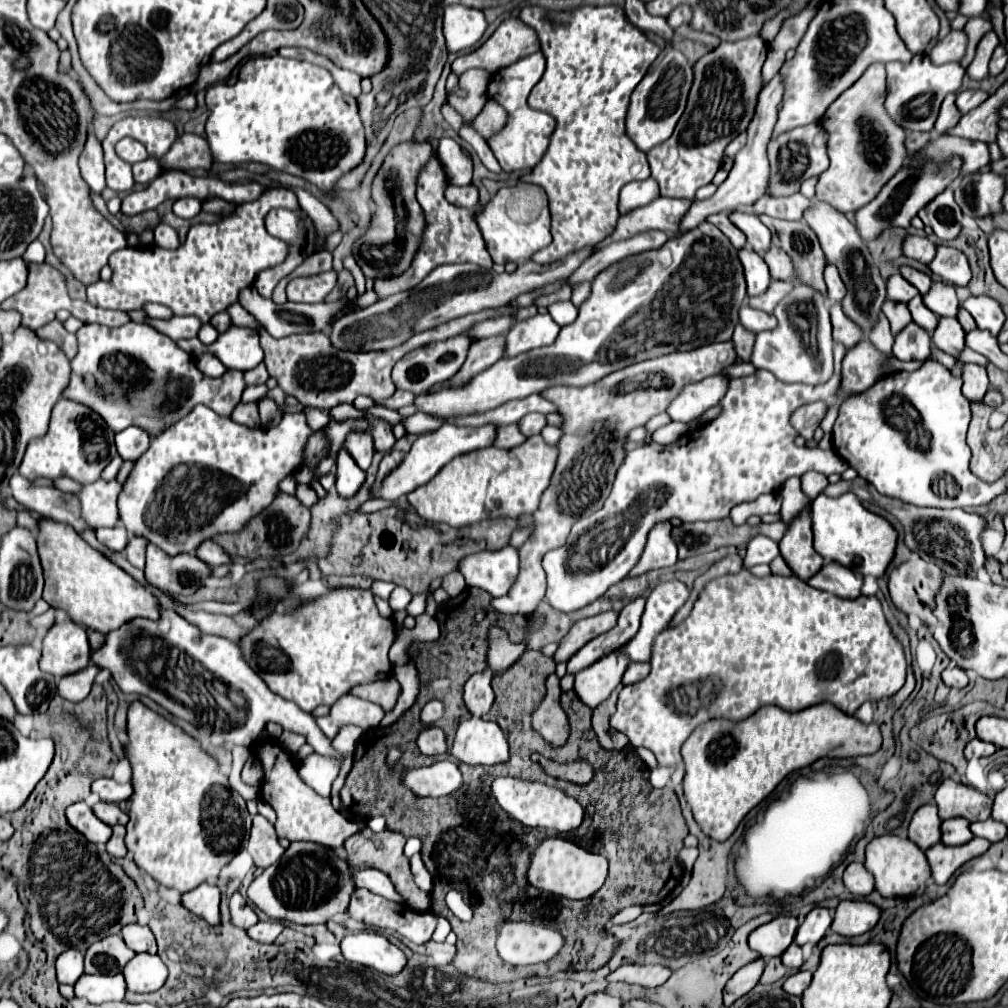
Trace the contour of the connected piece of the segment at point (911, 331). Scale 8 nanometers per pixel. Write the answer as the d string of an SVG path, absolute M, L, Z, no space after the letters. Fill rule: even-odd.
M916 323L906 325L896 337L892 345L892 355L900 361L912 361L912 359L928 359L930 357L930 335L918 327Z

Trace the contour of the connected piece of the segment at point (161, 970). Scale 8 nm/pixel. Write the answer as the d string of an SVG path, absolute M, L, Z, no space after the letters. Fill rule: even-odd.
M142 953L142 955L136 955L134 959L128 961L122 975L124 975L128 991L150 993L150 991L156 991L164 985L166 965L156 955Z

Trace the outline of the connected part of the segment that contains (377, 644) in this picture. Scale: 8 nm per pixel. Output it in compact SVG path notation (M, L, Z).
M338 587L312 601L308 599L302 609L270 613L238 641L238 647L270 691L310 713L318 705L330 707L356 685L388 677L392 670L388 661L392 643L394 623L378 613L372 593Z

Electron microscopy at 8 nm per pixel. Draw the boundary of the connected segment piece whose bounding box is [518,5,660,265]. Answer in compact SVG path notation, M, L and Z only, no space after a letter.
M616 5L608 7L578 7L574 11L548 11L542 7L524 7L518 15L526 25L530 25L540 39L542 53L546 57L546 71L542 79L534 85L528 105L532 109L550 113L556 119L556 131L552 141L540 159L540 163L520 181L540 185L550 201L552 213L552 243L546 249L534 253L536 263L554 263L564 259L568 253L582 249L584 245L596 245L606 239L620 217L618 213L618 193L620 189L638 179L650 177L650 167L646 153L636 149L632 139L624 131L624 119L630 103L630 95L636 85L646 75L652 61L658 57L660 47L652 43L640 29L628 23L624 9Z

